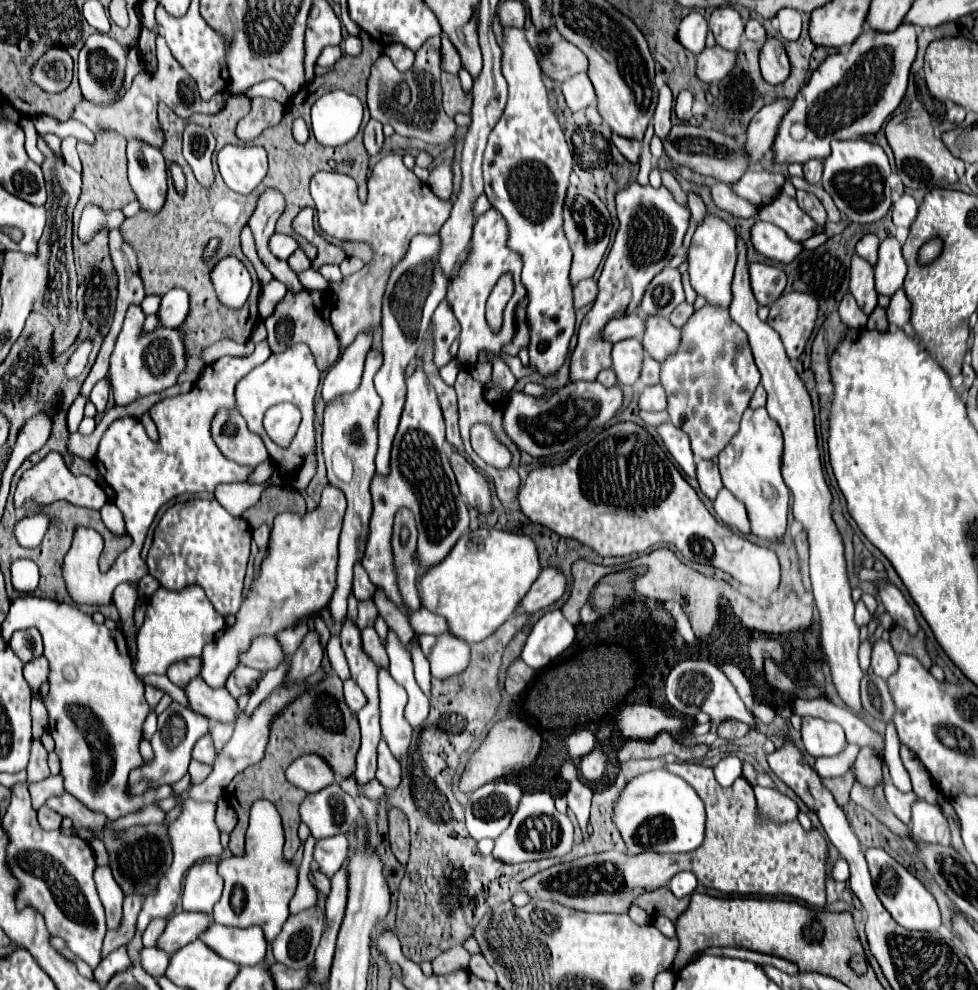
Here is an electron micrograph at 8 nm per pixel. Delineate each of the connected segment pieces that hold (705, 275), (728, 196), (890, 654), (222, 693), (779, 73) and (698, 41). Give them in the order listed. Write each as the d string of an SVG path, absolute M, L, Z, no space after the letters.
M706 213L704 221L698 223L692 241L690 241L690 253L688 253L688 273L690 283L696 289L698 295L706 297L708 303L728 307L732 301L732 275L736 265L736 233L734 229L720 219L718 215Z
M716 183L716 185L712 187L712 199L714 199L714 203L716 203L720 209L724 209L724 211L736 215L736 217L746 217L746 219L748 219L748 217L754 217L754 219L758 219L758 205L754 205L754 203L738 197L738 195L732 191L730 185Z
M876 639L872 643L872 671L878 677L888 679L896 669L898 669L898 661L892 645L884 639Z
M196 677L188 683L188 689L184 693L190 701L190 709L198 715L222 723L236 721L238 701L228 693L228 689L212 689L210 685L206 685L206 681L202 681L202 677Z
M768 39L760 51L760 69L762 77L770 85L780 85L790 75L790 63L784 47L776 39Z
M692 11L682 19L678 39L688 51L698 55L706 47L706 35L708 35L708 21L704 15Z

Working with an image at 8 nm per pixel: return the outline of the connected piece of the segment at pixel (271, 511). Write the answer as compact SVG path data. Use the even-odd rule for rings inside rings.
M268 487L264 493L262 493L262 499L250 507L242 517L252 525L252 527L260 527L262 523L268 523L272 525L274 517L278 513L284 513L284 511L290 511L290 513L298 513L298 515L304 515L306 513L306 503L304 503L304 497L298 493L298 491L288 491L284 487Z

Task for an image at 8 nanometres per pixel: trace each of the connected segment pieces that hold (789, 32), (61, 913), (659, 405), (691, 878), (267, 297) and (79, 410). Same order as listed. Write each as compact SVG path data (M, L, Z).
M780 9L778 11L778 21L780 21L780 33L788 41L796 41L800 37L802 29L802 19L796 9Z
M16 783L12 787L12 801L10 801L6 815L2 817L2 827L6 829L6 833L10 837L8 865L14 873L14 877L20 881L16 905L20 905L20 909L24 905L36 907L44 915L48 931L56 937L62 937L68 943L68 949L76 957L80 957L84 963L88 963L92 969L96 969L102 963L102 941L106 935L106 923L104 923L104 907L100 903L100 897L96 893L96 885L92 879L96 861L94 861L88 841L80 839L78 835L64 835L62 831L44 831L38 825L36 811L32 807L30 793L28 793L28 783Z
M654 385L654 387L646 387L640 395L638 401L642 411L662 411L666 409L668 401L666 401L666 391L662 385Z
M678 873L678 875L670 881L670 891L672 891L676 897L686 897L686 895L692 895L692 893L694 893L696 885L698 885L696 875L692 875L692 873Z
M270 281L268 283L268 287L264 287L260 293L260 317L262 319L266 319L266 317L270 317L270 313L274 313L274 309L276 309L276 305L283 299L284 293L286 293L286 289L284 289L284 285L280 283L280 281Z
M80 395L80 397L72 403L72 407L70 407L70 411L68 411L68 427L70 427L70 433L74 433L74 431L78 429L80 421L82 421L82 417L84 417L84 407L86 407L86 403L88 403L88 397L84 397L84 395Z

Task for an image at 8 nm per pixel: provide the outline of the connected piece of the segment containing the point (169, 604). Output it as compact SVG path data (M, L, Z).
M188 585L182 591L170 591L160 587L150 597L146 619L138 631L138 663L134 671L140 677L150 673L164 675L170 665L188 657L200 657L204 645L216 641L224 633L224 629L224 617L216 613L204 589L200 589L198 585Z

